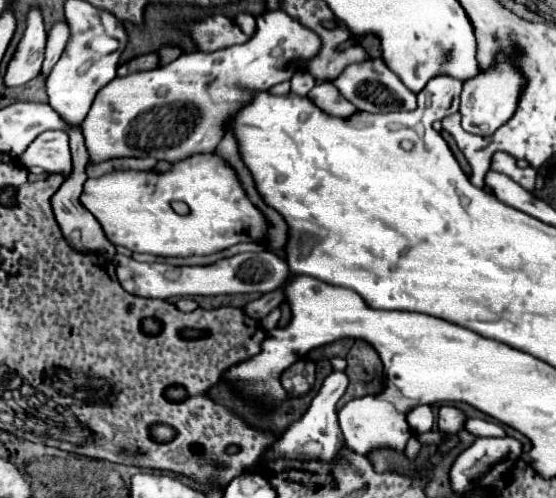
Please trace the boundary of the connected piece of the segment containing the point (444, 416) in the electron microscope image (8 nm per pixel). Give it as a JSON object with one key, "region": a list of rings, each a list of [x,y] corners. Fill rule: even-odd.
{"region":[[[444,405],[440,407],[440,413],[438,413],[438,427],[442,433],[458,433],[462,427],[464,427],[464,415],[460,409],[456,407],[450,407],[450,405]]]}

